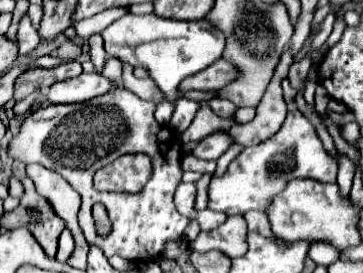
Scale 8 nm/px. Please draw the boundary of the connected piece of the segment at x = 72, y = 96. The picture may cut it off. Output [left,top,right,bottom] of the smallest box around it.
[47,71,115,103]

